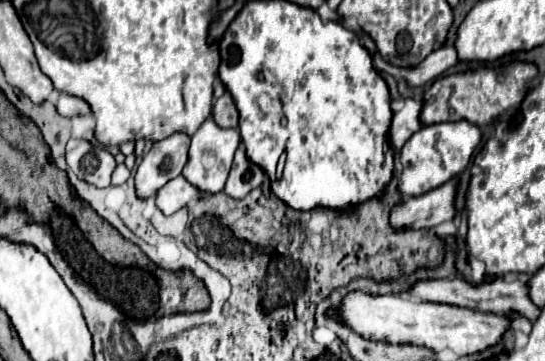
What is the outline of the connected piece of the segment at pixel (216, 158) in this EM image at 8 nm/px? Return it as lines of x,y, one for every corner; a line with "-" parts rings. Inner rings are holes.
213,117
205,119
205,123
201,125
201,129
191,137
191,149
189,149
189,161
187,165
183,167
183,177
195,185
201,193
219,193
223,191
225,187
225,181
227,181
227,175
229,175
229,169
231,169
231,163
233,163
233,155
235,155
235,149
239,145
241,137
239,137
239,131
237,129
223,129
219,127

